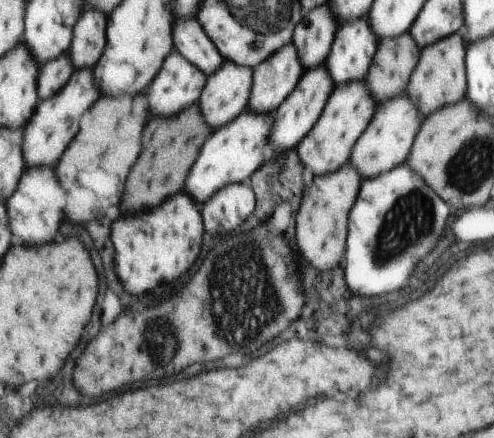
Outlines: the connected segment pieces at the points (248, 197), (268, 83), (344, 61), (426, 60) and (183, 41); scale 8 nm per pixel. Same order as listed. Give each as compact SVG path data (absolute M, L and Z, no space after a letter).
M242 183L229 184L202 208L205 228L211 234L233 232L255 212L255 192Z
M295 42L254 68L249 109L259 114L275 114L303 78L306 66L299 58Z
M366 15L345 22L337 31L331 56L326 62L333 80L337 84L351 84L364 78L378 41Z
M457 33L420 49L417 64L409 75L405 94L409 96L409 100L417 104L421 116L427 116L437 108L459 103L464 98L468 90L468 78L464 66L466 50L464 41Z
M197 18L177 19L174 34L179 53L197 65L197 68L203 69L208 76L223 66L226 58Z

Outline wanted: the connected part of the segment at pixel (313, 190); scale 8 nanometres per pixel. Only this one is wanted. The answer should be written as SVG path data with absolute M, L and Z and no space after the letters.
M345 163L343 168L325 177L314 177L309 192L305 194L300 210L296 216L297 244L299 252L321 272L337 268L345 256L345 216L351 212L353 203L356 202L359 190L359 176L357 168L351 168Z

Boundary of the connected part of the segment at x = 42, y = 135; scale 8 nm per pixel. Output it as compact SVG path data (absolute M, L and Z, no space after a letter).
M93 68L76 70L70 81L63 87L63 90L47 100L40 101L32 118L27 123L25 140L23 140L23 144L25 144L25 164L28 165L27 170L51 166L51 164L57 164L61 160L61 156L67 150L69 142L77 136L85 112L99 100L99 90L95 88L93 76L97 80Z

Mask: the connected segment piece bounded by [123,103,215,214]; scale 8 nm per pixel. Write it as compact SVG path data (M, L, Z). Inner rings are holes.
M199 103L193 104L175 118L153 118L149 122L149 128L145 128L145 152L129 174L129 188L123 200L123 214L135 214L147 208L157 208L177 192L184 192L204 144L214 131L212 125L205 120Z

